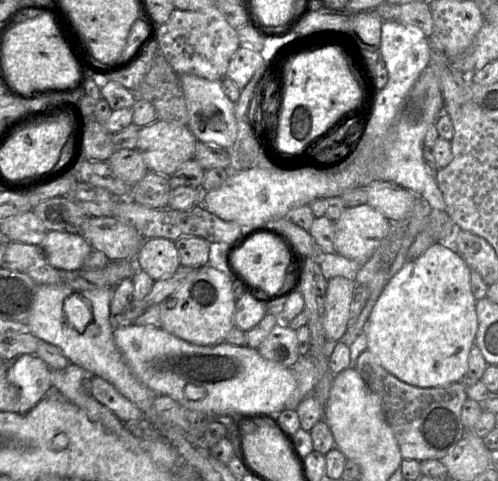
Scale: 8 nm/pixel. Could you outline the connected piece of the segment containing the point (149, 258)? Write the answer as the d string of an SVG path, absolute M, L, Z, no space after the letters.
M147 239L137 253L138 267L154 281L172 277L181 266L175 241Z

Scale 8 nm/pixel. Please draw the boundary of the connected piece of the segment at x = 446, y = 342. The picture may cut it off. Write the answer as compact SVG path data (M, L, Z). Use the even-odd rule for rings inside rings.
M434 243L390 278L365 328L367 349L389 373L421 388L463 381L478 330L477 300L471 292L470 272L458 253Z

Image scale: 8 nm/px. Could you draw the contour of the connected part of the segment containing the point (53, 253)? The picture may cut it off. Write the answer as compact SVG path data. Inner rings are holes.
M48 231L41 244L42 255L58 270L77 271L84 267L85 260L93 250L82 235L67 232Z

